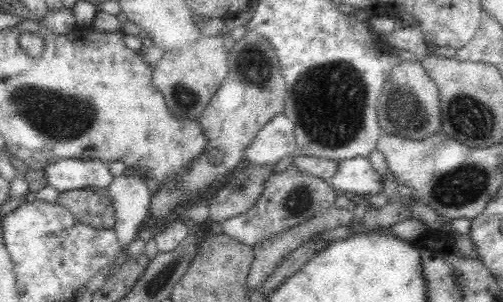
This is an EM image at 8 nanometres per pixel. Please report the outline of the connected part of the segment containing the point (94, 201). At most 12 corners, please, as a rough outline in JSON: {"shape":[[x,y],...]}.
{"shape":[[107,188],[60,193],[57,201],[77,221],[112,228]]}

